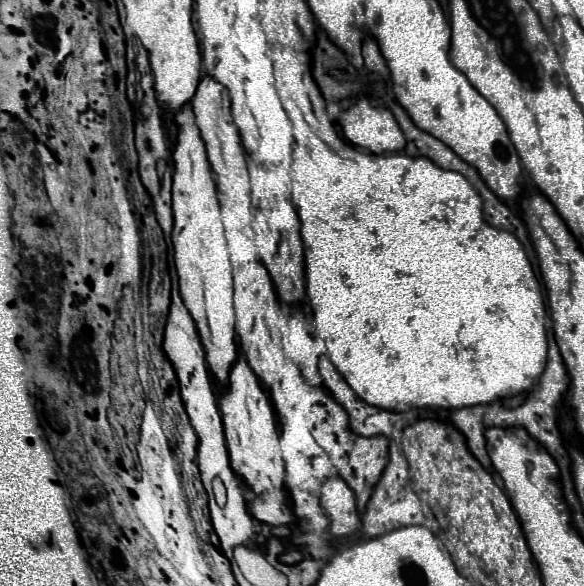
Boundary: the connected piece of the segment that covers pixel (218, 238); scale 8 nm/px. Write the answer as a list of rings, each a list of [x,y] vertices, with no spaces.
[[[191,104],[175,116],[179,126],[177,144],[173,148],[173,246],[175,246],[175,266],[179,276],[179,290],[183,304],[187,306],[191,318],[195,320],[201,344],[205,348],[205,358],[217,384],[227,388],[229,372],[239,356],[235,344],[235,308],[233,308],[233,268],[229,262],[225,230],[219,214],[217,188],[211,176],[211,166],[205,154],[203,140],[195,126]]]

